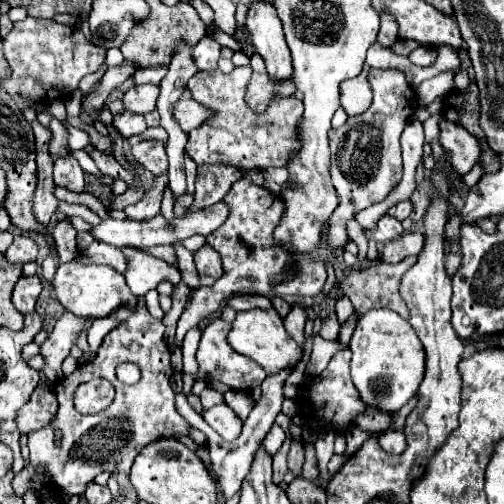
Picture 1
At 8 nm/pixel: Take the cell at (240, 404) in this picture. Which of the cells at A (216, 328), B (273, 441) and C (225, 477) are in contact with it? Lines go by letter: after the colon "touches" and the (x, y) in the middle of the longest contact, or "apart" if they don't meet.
A: touches (240, 389)
B: apart
C: touches (250, 412)

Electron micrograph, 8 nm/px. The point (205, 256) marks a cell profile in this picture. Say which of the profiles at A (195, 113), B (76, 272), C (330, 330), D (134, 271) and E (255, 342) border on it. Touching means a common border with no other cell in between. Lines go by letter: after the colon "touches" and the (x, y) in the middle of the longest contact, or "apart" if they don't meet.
A: apart
B: apart
C: apart
D: apart
E: apart

